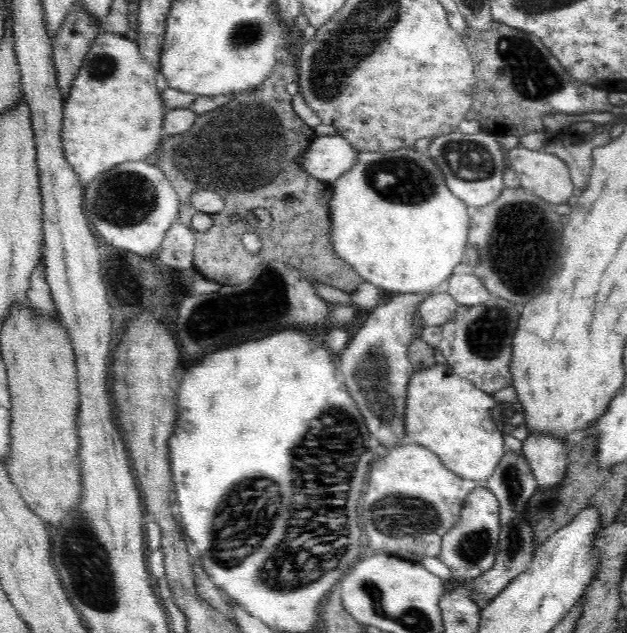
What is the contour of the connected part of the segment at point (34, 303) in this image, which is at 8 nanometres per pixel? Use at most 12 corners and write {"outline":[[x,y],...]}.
{"outline":[[43,259],[31,273],[27,304],[43,317],[57,313]]}

